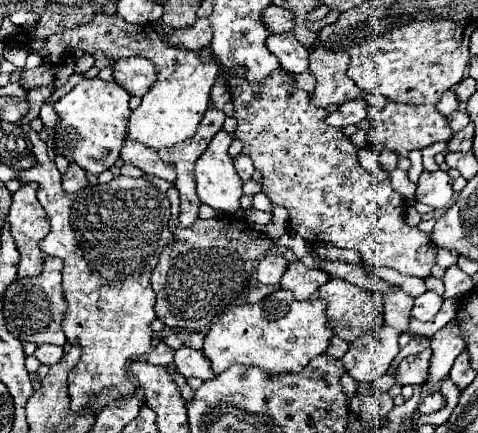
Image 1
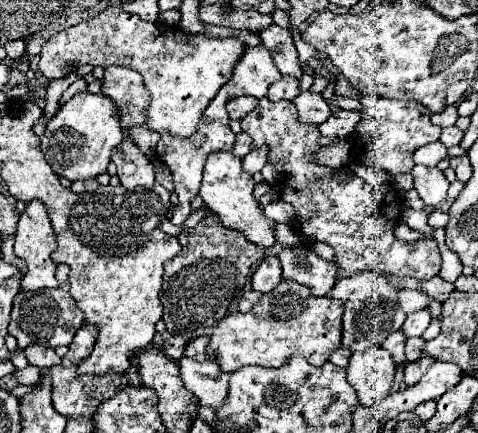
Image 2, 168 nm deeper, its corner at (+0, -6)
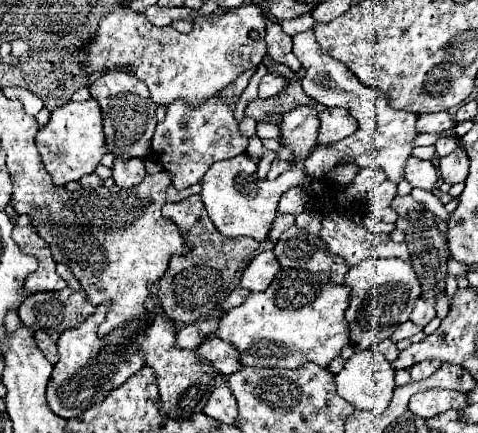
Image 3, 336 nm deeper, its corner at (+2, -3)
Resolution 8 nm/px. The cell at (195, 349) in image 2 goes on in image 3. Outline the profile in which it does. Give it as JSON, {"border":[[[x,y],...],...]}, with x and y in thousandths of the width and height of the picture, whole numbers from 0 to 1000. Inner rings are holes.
{"border":[[[441,781],[441,785],[429,785],[412,818],[429,831],[437,831],[467,868],[479,868],[487,859],[496,859],[504,850],[500,841],[500,813],[492,813],[492,799],[475,794],[471,785],[458,785],[458,781]]]}

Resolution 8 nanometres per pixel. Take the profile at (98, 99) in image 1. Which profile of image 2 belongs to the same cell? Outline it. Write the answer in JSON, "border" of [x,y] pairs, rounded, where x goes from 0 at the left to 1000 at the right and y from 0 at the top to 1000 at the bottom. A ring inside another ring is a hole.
{"border":[[[161,215],[136,242],[123,247],[115,270],[98,284],[98,298],[86,316],[86,349],[107,390],[140,409],[144,418],[199,413],[224,395],[232,376],[232,349],[257,326],[253,270],[232,229],[211,215]]]}

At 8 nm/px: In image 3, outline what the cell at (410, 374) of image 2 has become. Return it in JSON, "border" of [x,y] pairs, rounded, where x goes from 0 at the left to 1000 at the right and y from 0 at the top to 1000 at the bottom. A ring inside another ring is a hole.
{"border":[[[889,831],[889,836],[877,836],[877,841],[868,841],[868,845],[856,850],[860,873],[864,878],[885,878],[885,873],[902,868],[910,855],[918,855],[923,841],[927,841],[923,831]]]}

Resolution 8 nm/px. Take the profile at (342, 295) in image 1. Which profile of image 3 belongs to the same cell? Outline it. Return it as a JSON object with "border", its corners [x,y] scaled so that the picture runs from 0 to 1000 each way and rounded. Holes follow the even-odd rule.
{"border":[[[793,596],[759,600],[747,614],[734,614],[722,637],[722,661],[734,665],[734,702],[722,721],[730,744],[730,794],[747,808],[776,804],[793,785],[814,781],[826,758],[856,739],[860,707],[881,684],[881,656],[860,610],[835,596]]]}

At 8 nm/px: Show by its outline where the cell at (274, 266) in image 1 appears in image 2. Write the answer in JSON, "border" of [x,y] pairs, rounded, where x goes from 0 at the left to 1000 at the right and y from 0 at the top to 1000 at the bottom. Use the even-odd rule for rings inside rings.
{"border":[[[575,589],[554,594],[529,635],[529,667],[542,677],[563,677],[584,658],[588,644],[592,640],[588,640],[584,594],[575,594]]]}

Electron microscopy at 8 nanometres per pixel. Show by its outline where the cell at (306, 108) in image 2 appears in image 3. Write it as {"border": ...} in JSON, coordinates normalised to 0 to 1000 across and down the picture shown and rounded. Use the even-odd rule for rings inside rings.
{"border":[[[630,245],[592,268],[584,286],[584,328],[609,342],[613,365],[642,365],[663,333],[663,259],[651,245]]]}

